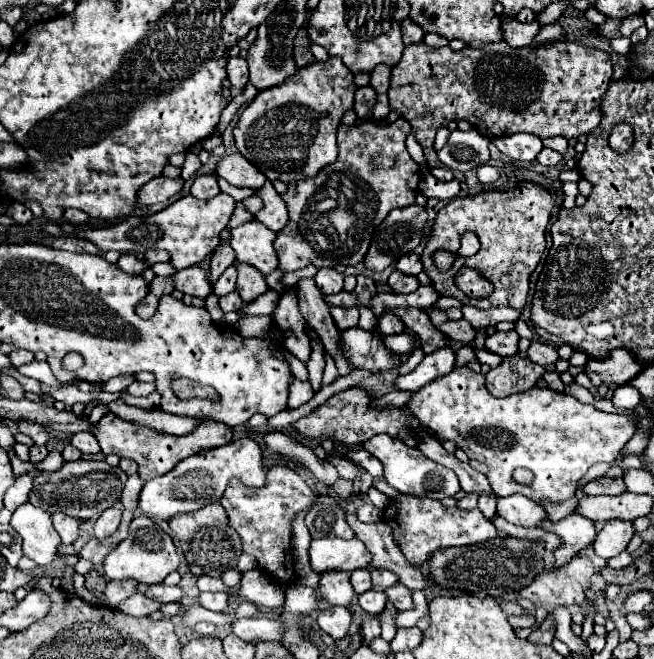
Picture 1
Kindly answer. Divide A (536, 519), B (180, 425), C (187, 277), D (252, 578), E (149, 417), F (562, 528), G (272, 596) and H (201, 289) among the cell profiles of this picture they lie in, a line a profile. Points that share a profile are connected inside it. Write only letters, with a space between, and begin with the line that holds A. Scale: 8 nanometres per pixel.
A
B E
C H
D G
F

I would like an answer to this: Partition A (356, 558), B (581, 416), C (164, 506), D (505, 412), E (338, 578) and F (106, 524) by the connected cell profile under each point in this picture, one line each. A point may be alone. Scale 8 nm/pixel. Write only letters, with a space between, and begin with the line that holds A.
A
B D
C
E
F

